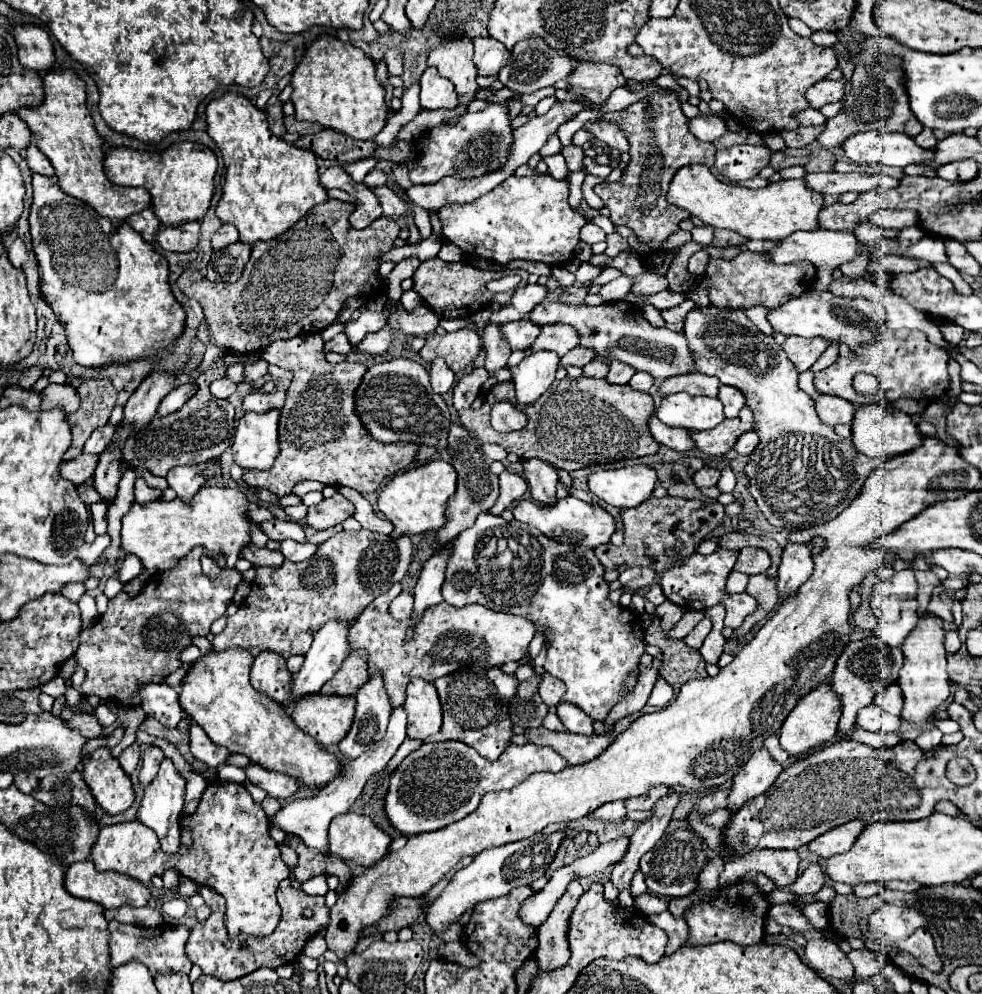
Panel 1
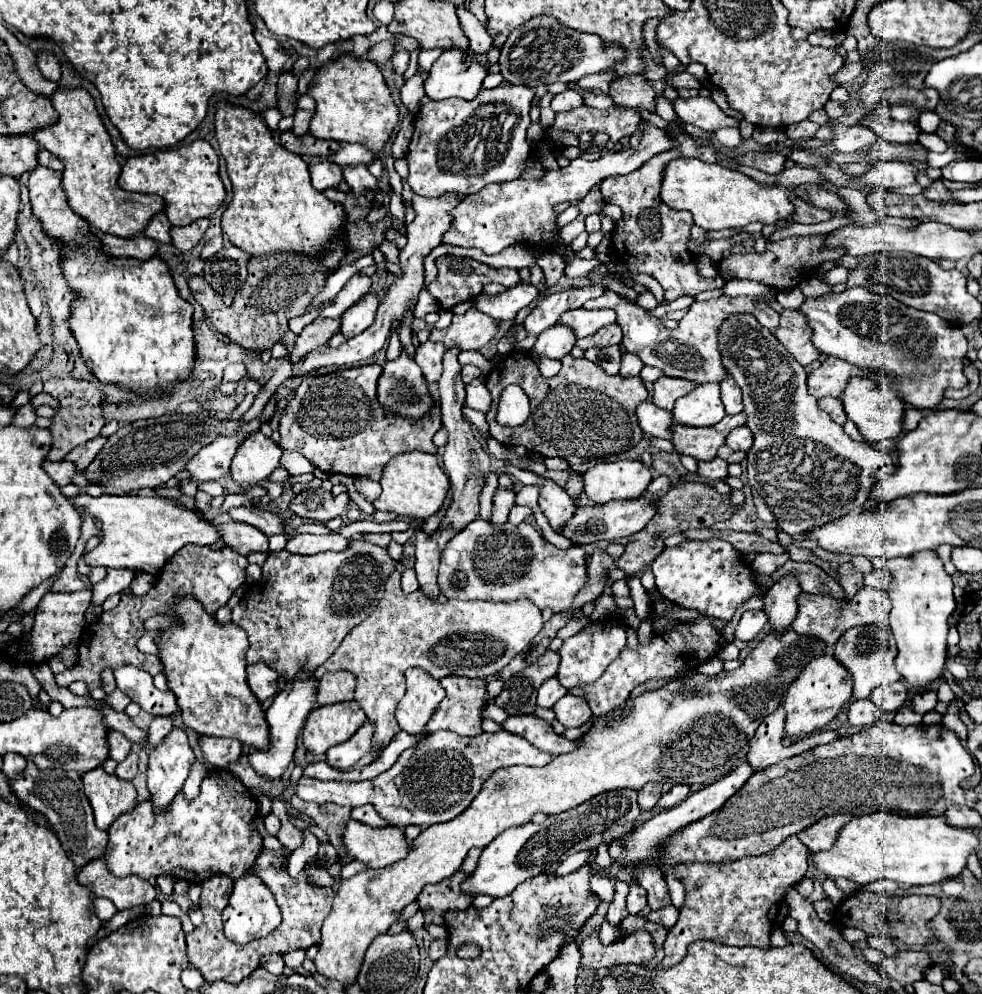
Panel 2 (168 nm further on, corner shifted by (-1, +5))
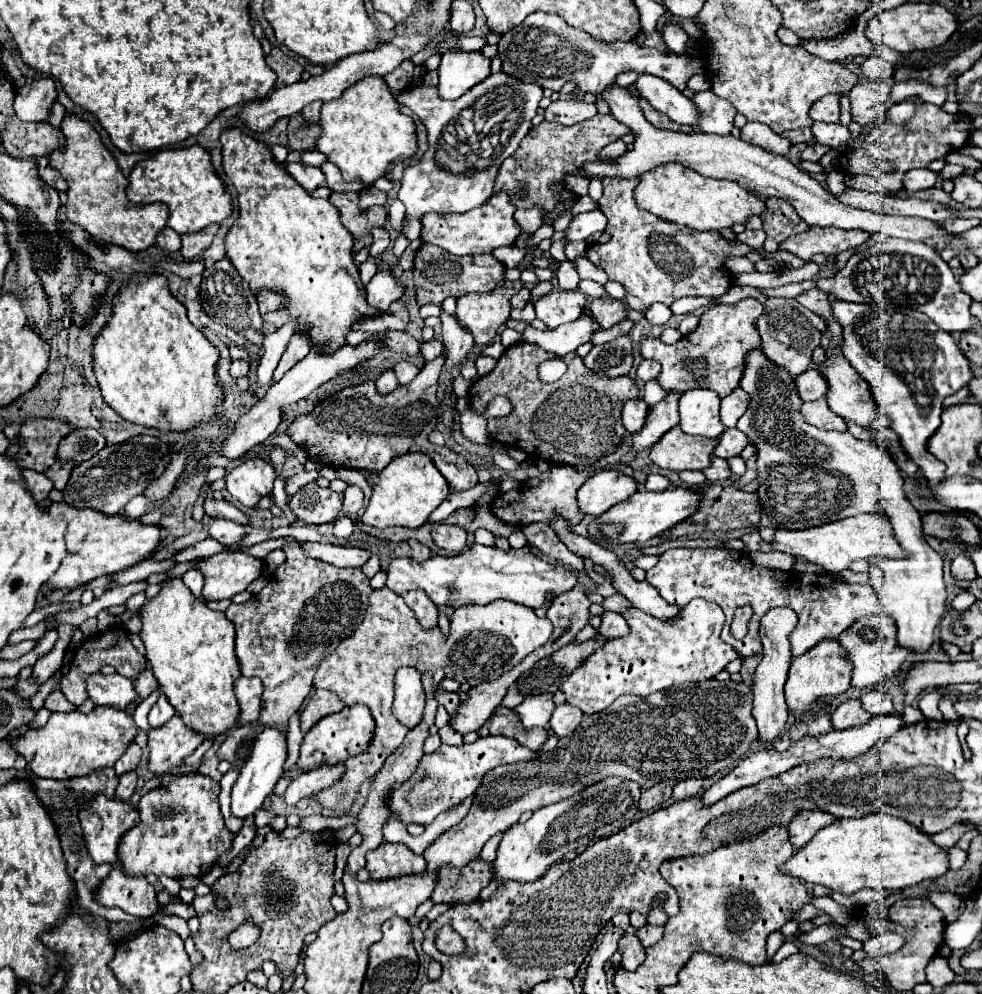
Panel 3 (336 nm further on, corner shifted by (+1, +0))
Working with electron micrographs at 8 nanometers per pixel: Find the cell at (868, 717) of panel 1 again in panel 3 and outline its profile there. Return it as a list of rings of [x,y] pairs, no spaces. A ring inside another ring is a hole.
[[[847,700],[833,712],[831,724],[833,724],[833,728],[843,730],[843,728],[851,728],[851,726],[863,726],[871,718],[873,716],[863,710],[859,700]]]

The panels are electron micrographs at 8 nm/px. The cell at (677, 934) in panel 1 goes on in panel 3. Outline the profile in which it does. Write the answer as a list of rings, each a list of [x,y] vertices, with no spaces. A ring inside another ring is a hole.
[[[627,932],[627,934],[623,934],[619,938],[619,952],[623,956],[623,960],[621,960],[623,968],[631,970],[631,972],[641,966],[643,958],[647,954],[645,948],[643,948],[643,944],[641,944],[641,940],[635,934],[631,934],[631,932]]]

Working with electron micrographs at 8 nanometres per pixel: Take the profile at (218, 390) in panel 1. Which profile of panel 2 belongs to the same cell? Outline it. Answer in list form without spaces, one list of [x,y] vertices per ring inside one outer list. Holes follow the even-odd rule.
[[[233,363],[233,365],[229,365],[229,367],[225,369],[223,381],[239,381],[239,379],[243,379],[245,375],[247,375],[245,365],[243,365],[243,363]]]

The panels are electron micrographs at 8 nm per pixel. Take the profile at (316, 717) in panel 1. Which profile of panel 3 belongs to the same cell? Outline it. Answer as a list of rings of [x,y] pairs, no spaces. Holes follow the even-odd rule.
[[[345,706],[341,712],[329,714],[325,718],[321,718],[321,722],[317,722],[303,738],[301,744],[301,756],[297,760],[297,766],[301,770],[313,770],[321,764],[335,764],[339,760],[347,760],[355,754],[365,752],[369,740],[373,738],[373,716],[365,706]]]

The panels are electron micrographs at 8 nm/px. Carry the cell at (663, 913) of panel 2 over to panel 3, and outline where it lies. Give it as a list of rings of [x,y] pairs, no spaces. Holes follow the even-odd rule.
[[[647,924],[645,928],[639,928],[635,934],[639,936],[641,944],[647,948],[649,944],[655,944],[655,942],[663,936],[663,928],[661,928],[661,926],[649,926],[649,924]]]

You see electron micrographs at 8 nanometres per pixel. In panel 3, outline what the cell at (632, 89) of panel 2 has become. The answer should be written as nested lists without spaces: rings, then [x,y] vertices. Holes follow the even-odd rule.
[[[639,98],[641,110],[645,114],[645,118],[655,126],[655,128],[665,128],[665,130],[675,130],[675,132],[693,132],[691,126],[681,126],[675,122],[669,122],[669,118],[665,114],[661,114],[659,110],[653,110],[653,106],[649,106],[649,102],[645,102],[645,98]]]

